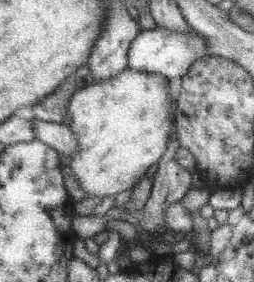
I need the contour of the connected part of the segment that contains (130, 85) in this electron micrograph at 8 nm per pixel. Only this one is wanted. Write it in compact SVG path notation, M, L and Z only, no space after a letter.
M129 67L118 77L75 92L69 105L70 126L80 150L71 157L70 167L72 179L85 193L86 201L133 191L147 170L162 161L174 134L175 108L169 78Z

